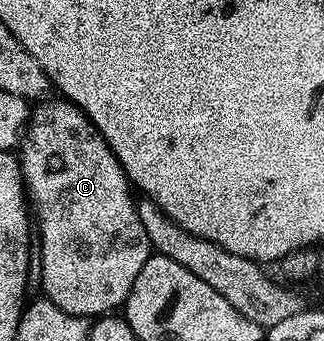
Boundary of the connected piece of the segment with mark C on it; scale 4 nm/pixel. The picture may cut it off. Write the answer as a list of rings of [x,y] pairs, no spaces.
[[[57,100],[58,102],[43,101],[41,104],[33,107],[29,123],[26,127],[26,133],[20,143],[21,149],[34,149],[33,154],[21,155],[20,165],[22,168],[22,185],[26,187],[29,201],[32,203],[33,213],[38,213],[36,222],[36,234],[40,239],[40,245],[43,252],[43,282],[41,293],[49,298],[52,304],[56,304],[64,312],[75,314],[87,320],[97,319],[99,316],[109,315],[111,312],[125,303],[128,292],[132,292],[132,284],[136,284],[136,276],[140,276],[140,268],[144,268],[144,264],[151,256],[152,247],[148,240],[148,232],[144,232],[144,224],[140,224],[140,216],[136,205],[136,194],[132,189],[132,183],[127,178],[124,168],[120,164],[120,160],[116,160],[116,156],[112,152],[112,148],[108,146],[102,134],[94,127],[89,116],[75,106],[69,100]]]

